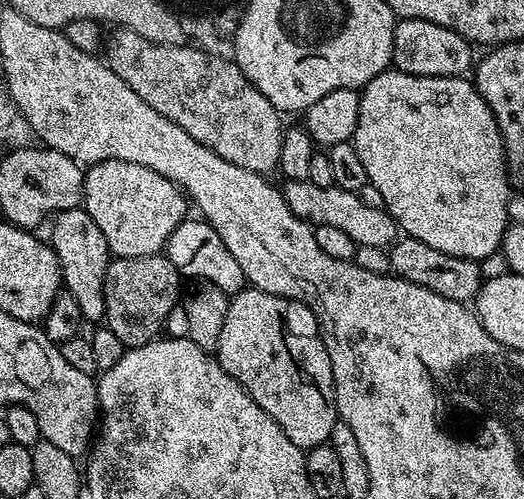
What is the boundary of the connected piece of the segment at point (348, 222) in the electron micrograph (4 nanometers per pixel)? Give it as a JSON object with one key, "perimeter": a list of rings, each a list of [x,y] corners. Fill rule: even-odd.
{"perimeter":[[[308,180],[287,181],[281,187],[281,192],[286,197],[288,208],[292,208],[292,212],[296,212],[300,220],[309,222],[313,227],[332,224],[332,228],[341,228],[347,236],[352,236],[355,246],[389,248],[400,237],[398,223],[394,221],[394,217],[384,208],[371,208],[368,204],[364,204],[361,193],[353,194],[341,190],[336,185],[317,186]]]}

